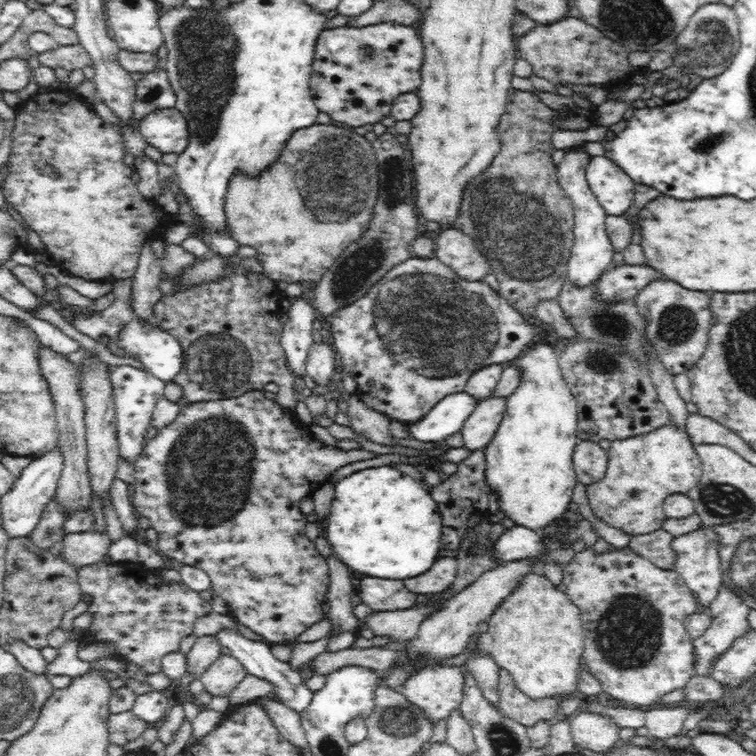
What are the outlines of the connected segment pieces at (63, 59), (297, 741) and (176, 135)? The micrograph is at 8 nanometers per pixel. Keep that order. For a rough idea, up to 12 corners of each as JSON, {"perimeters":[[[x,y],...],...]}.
{"perimeters":[[[80,44],[59,45],[39,53],[41,65],[63,66],[68,72],[94,69],[94,61]],[[254,698],[273,726],[300,749],[308,745],[299,712]],[[158,109],[139,122],[139,132],[160,152],[189,144],[186,118]]]}

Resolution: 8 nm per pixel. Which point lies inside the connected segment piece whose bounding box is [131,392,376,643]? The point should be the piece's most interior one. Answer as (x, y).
(221, 484)

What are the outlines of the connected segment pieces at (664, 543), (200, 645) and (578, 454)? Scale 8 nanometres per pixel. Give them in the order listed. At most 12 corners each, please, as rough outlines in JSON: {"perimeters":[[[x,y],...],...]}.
{"perimeters":[[[661,528],[628,546],[654,566],[673,570],[674,538]],[[214,636],[198,637],[185,672],[198,679],[220,656]],[[594,441],[577,442],[577,480],[590,486],[607,470],[607,451]]]}

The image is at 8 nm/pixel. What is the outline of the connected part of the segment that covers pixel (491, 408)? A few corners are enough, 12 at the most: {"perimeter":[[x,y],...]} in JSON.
{"perimeter":[[506,397],[481,399],[462,426],[464,446],[483,449],[498,430]]}

